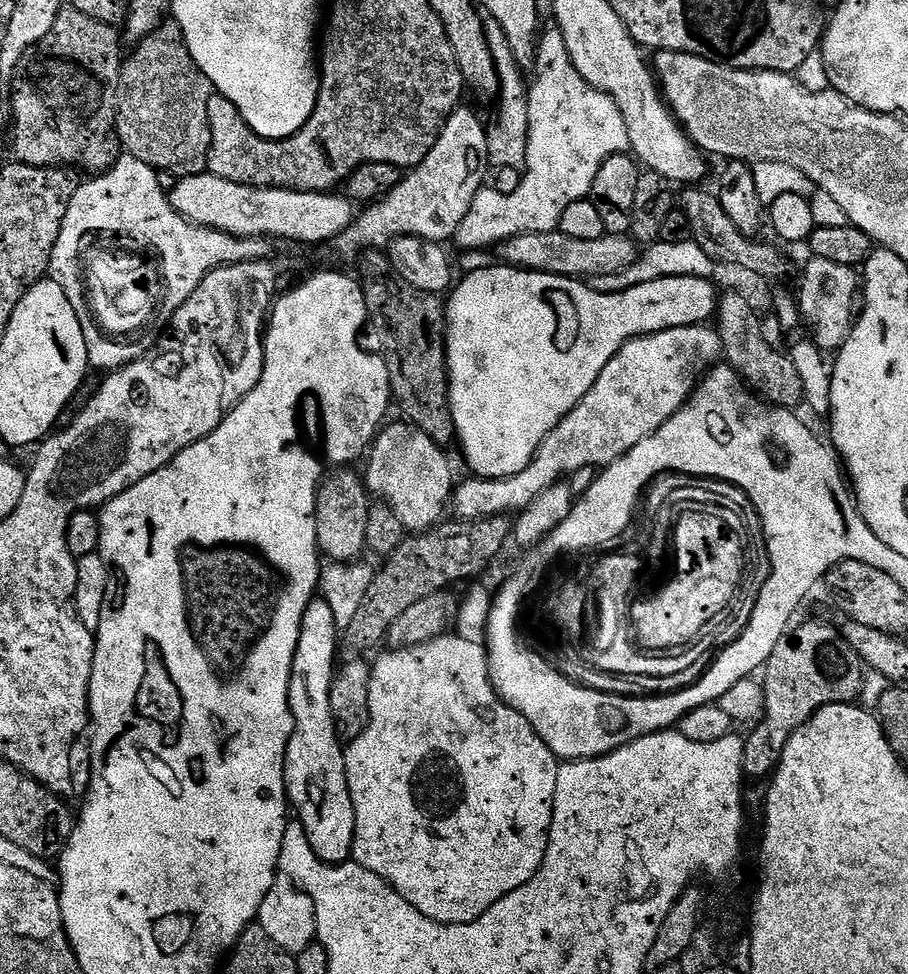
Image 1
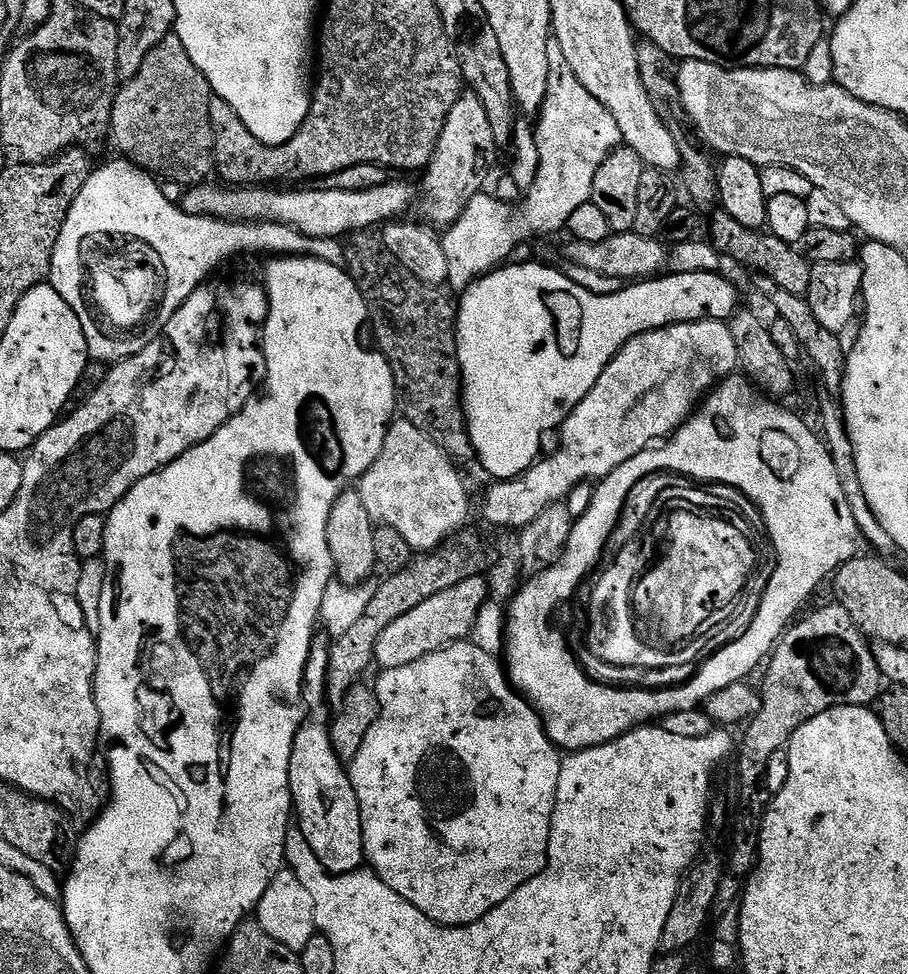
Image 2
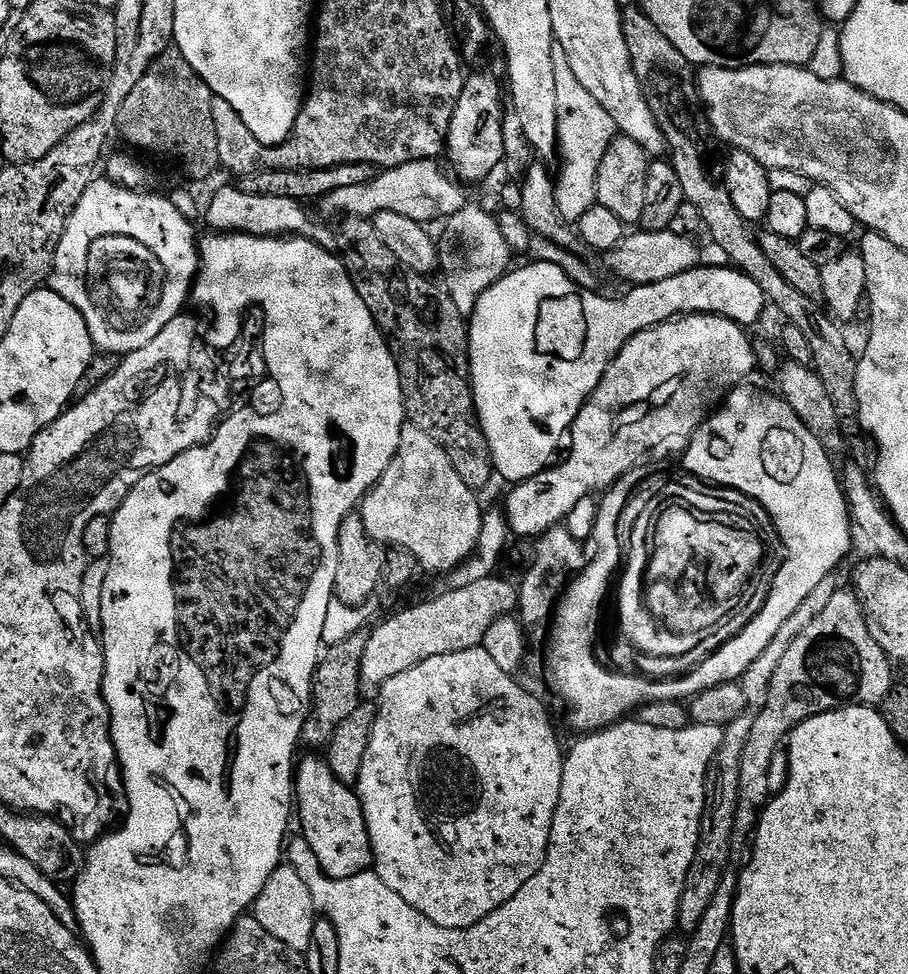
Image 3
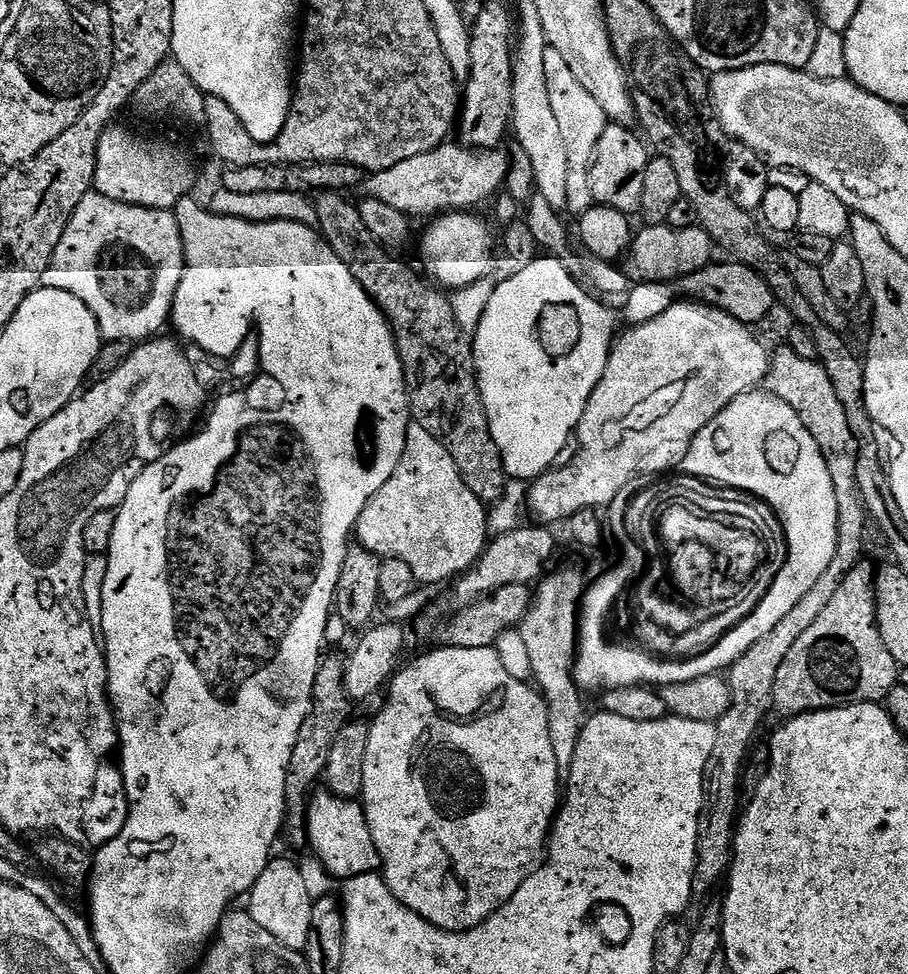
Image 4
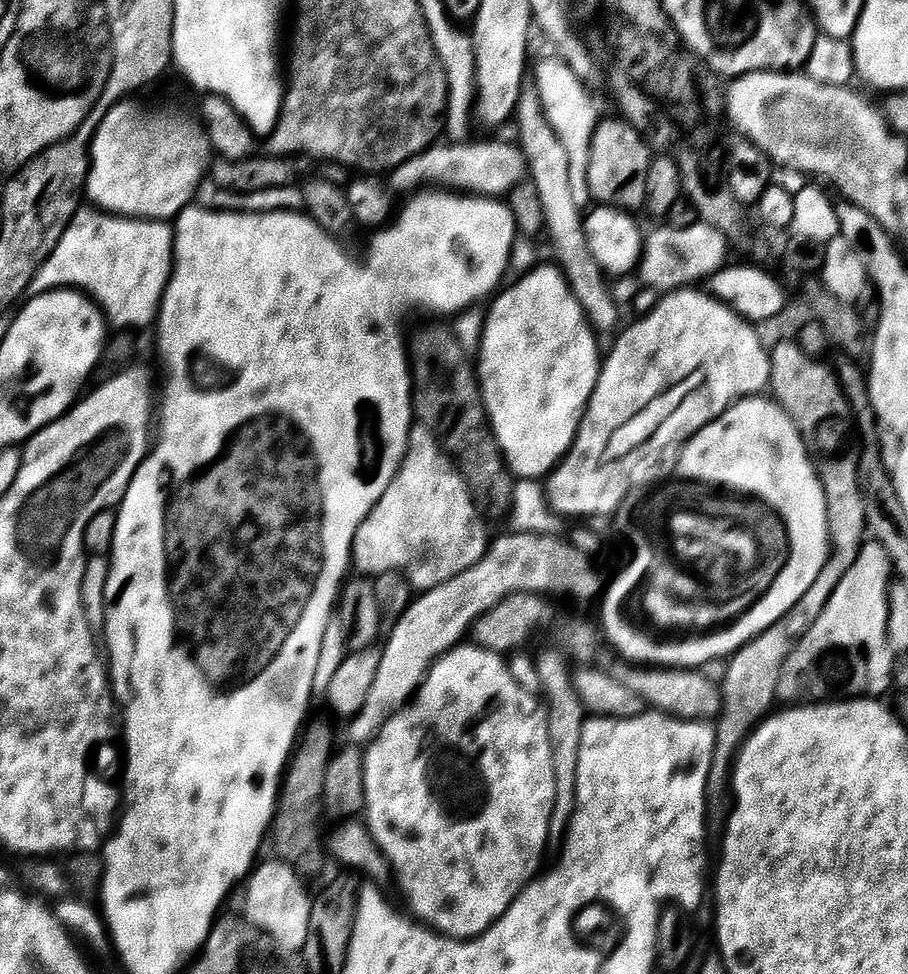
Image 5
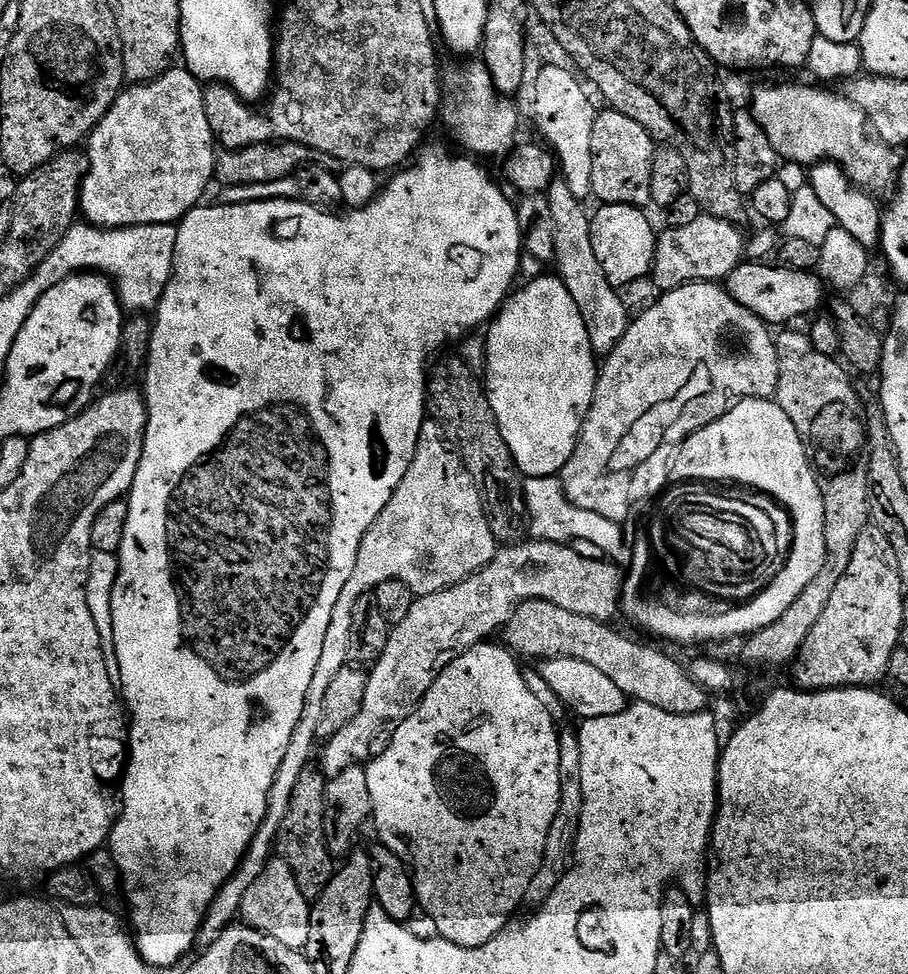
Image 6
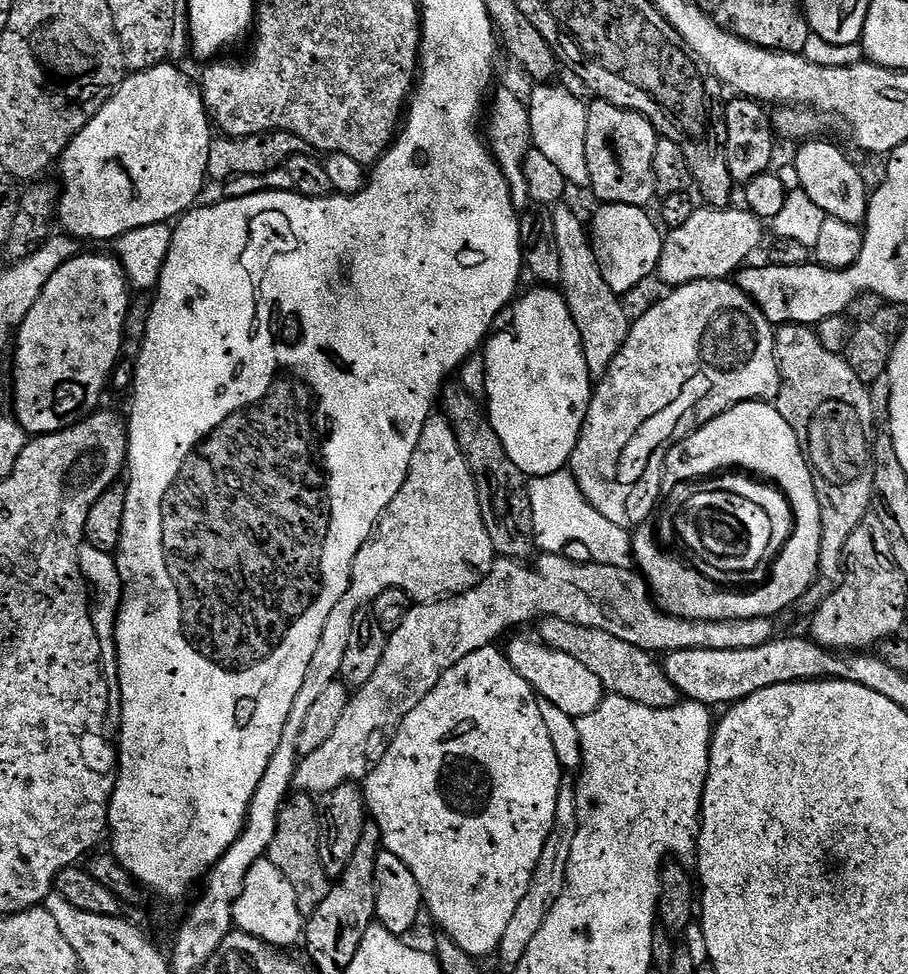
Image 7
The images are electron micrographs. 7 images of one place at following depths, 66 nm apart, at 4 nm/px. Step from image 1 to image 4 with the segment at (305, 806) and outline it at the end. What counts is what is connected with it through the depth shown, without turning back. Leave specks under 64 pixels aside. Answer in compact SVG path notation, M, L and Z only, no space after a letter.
M327 790L313 791L308 802L306 840L309 845L312 843L316 851L313 852L315 859L337 881L343 882L367 872L376 872L381 867L380 855L366 822L363 803L356 800L344 800Z

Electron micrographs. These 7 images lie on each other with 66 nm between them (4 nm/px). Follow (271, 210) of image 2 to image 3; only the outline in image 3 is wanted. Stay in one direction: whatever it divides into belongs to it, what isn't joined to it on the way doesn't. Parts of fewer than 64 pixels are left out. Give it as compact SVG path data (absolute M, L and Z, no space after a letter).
M419 160L385 168L377 171L376 177L370 182L362 182L362 186L334 190L319 201L318 207L324 212L340 212L341 217L374 218L383 212L402 214L402 218L414 218L414 222L431 225L431 220L436 220L439 216L447 218L458 214L469 203L468 196L464 193L465 185L449 175L445 165L441 164L436 160Z

